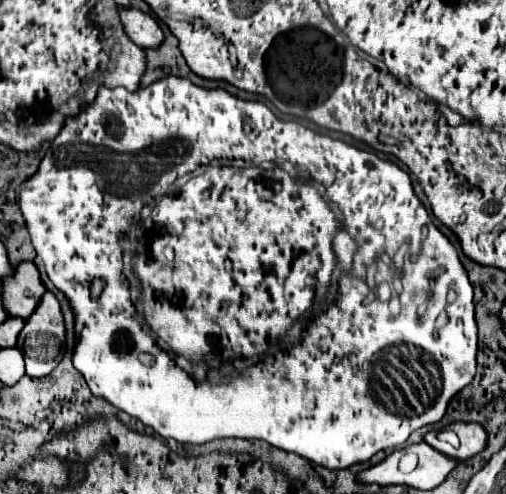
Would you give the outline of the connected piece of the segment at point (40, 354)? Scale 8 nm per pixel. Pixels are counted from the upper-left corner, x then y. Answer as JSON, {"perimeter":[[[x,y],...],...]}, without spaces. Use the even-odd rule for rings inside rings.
{"perimeter":[[[46,292],[38,304],[38,308],[30,314],[30,318],[26,318],[26,324],[18,336],[18,344],[16,348],[20,348],[26,356],[24,364],[26,364],[26,374],[32,378],[42,378],[48,376],[56,364],[58,364],[58,356],[60,356],[60,346],[64,342],[64,320],[62,320],[62,312],[60,312],[60,304],[54,298],[54,294]]]}

